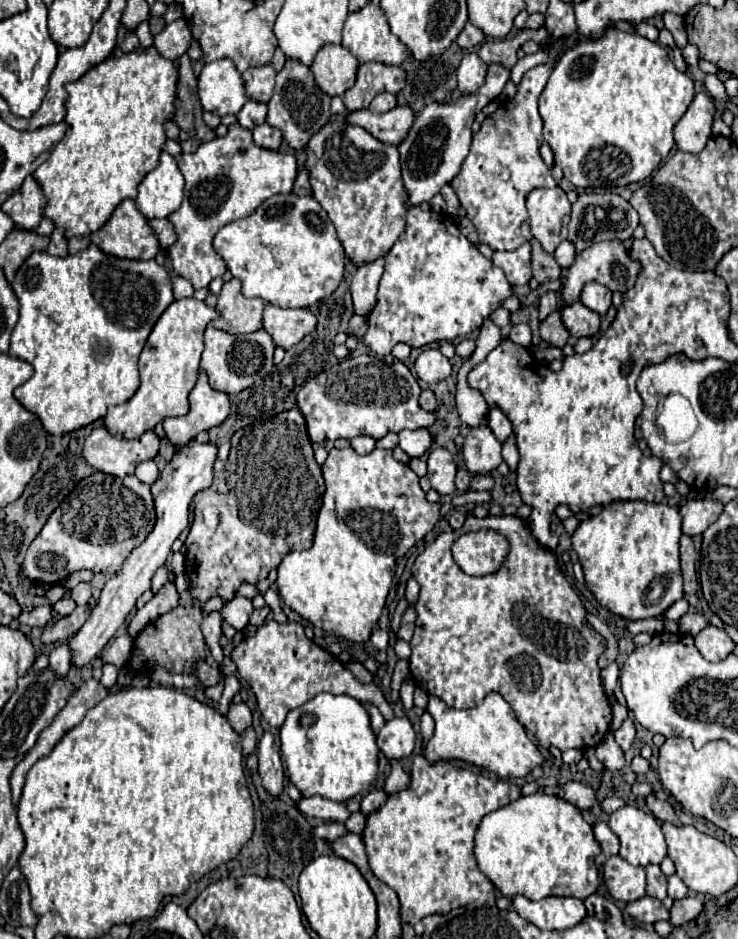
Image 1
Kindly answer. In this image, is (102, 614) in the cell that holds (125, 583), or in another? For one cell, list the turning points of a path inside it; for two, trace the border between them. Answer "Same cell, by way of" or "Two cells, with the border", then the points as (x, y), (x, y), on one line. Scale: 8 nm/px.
Same cell, by way of (118, 581), (103, 607)

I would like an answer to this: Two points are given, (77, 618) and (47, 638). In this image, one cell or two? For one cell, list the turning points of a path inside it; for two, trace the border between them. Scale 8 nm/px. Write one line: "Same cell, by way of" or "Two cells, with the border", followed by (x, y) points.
Same cell, by way of (65, 632)

